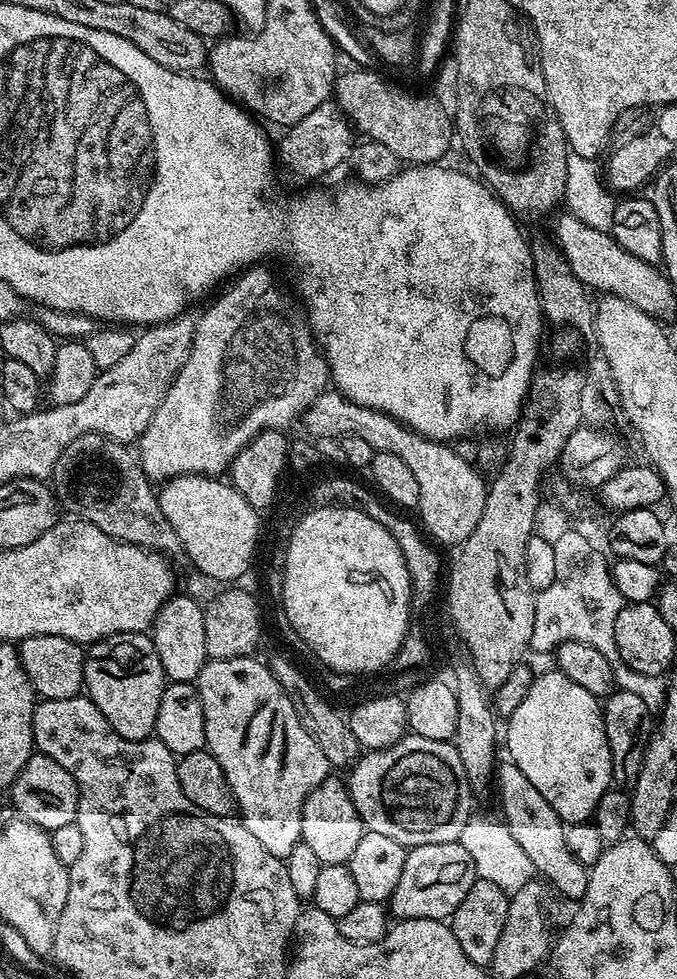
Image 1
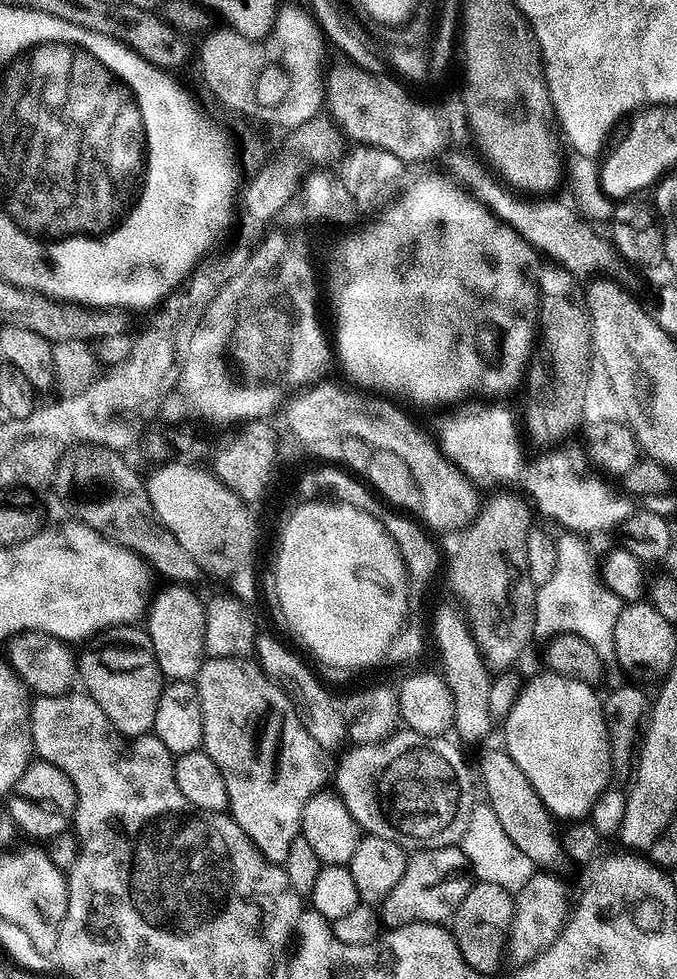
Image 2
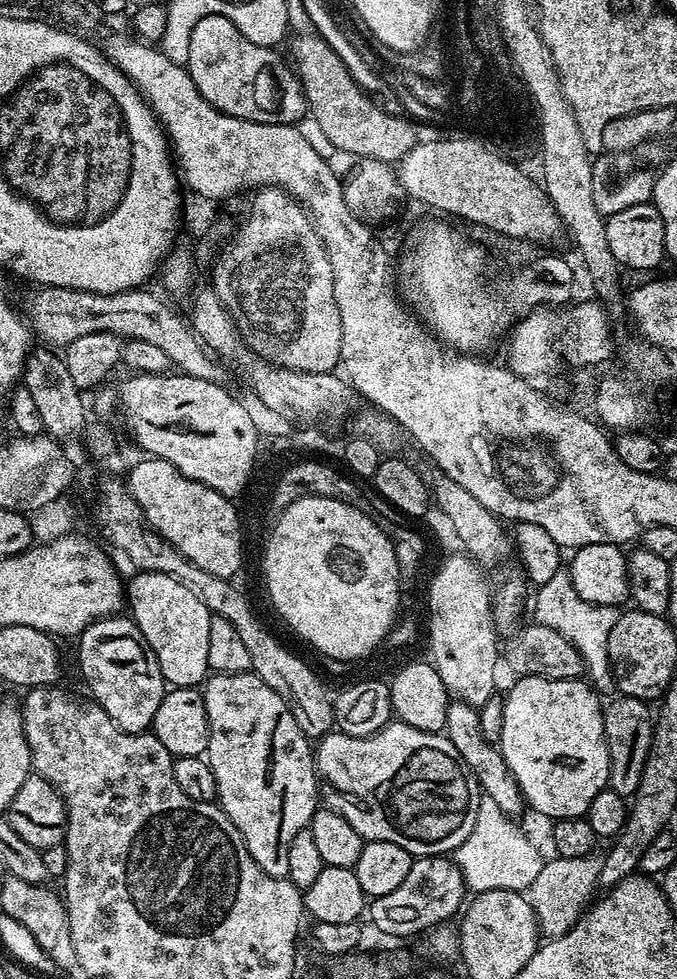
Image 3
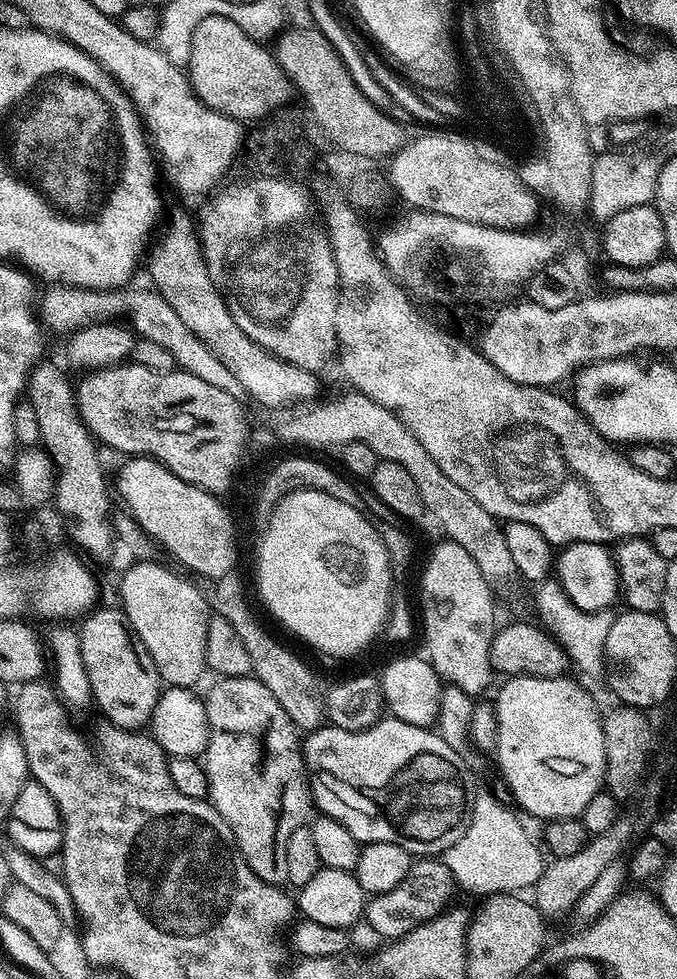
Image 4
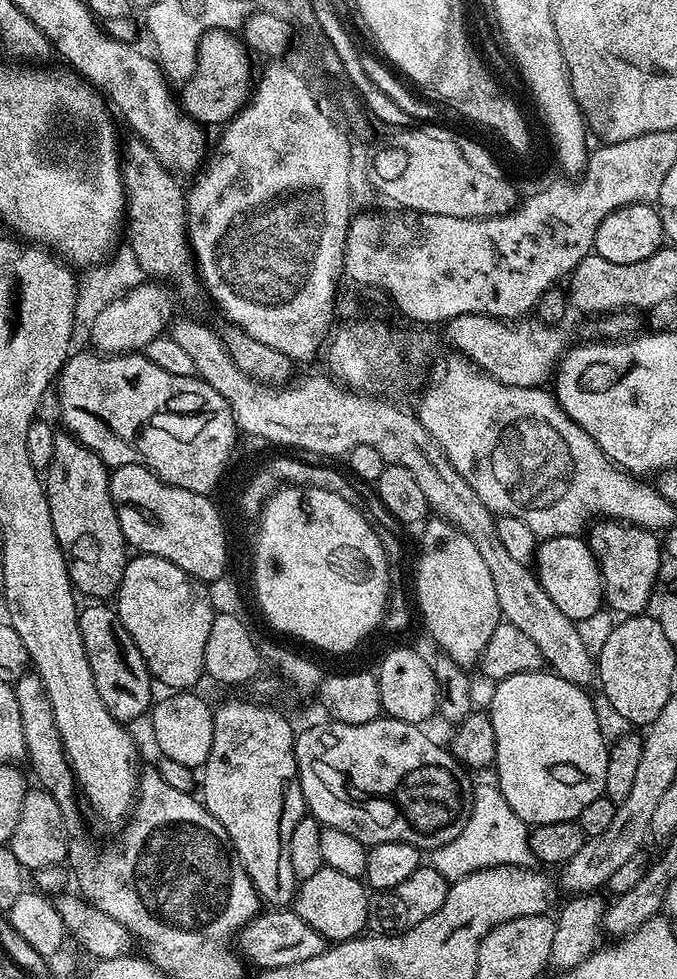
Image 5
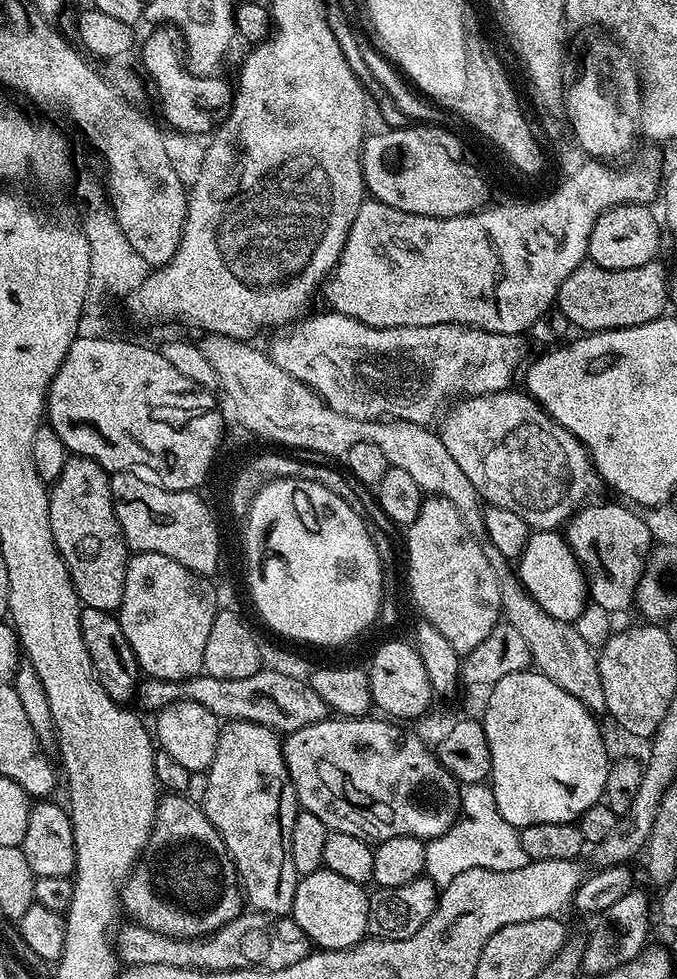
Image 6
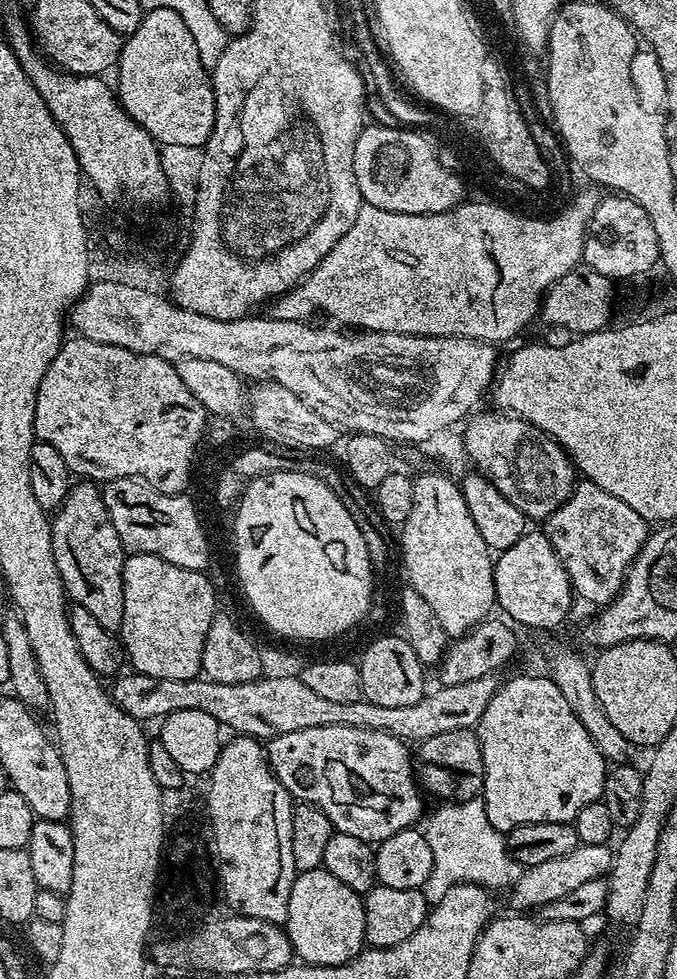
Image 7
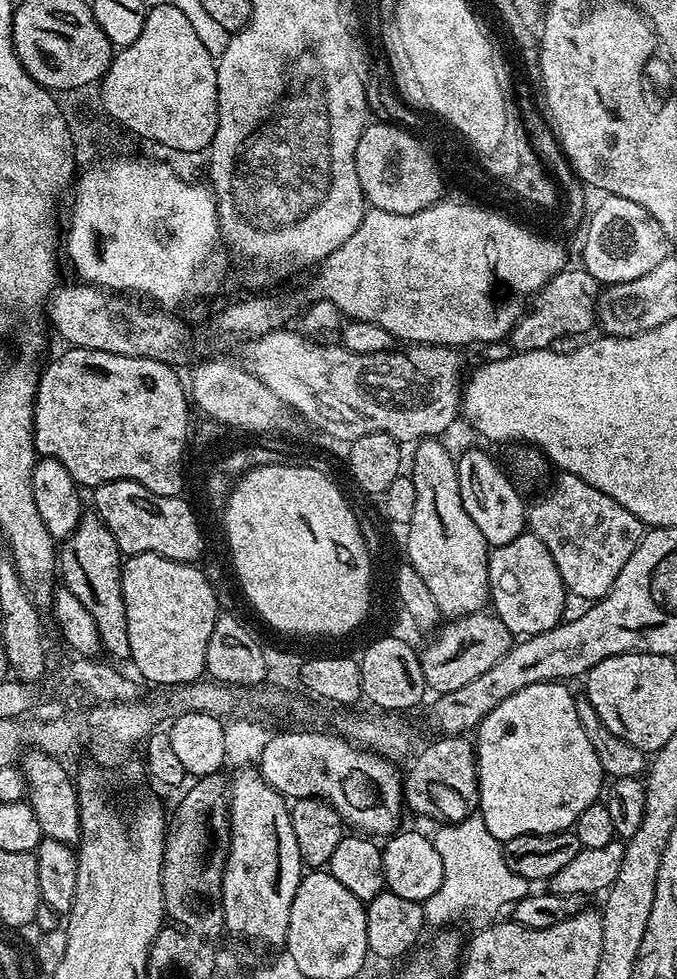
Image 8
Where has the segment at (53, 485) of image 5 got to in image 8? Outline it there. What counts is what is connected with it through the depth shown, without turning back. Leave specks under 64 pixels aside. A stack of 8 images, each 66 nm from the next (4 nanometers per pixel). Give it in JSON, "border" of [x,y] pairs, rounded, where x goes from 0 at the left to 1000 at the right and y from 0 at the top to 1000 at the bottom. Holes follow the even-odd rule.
{"border":[[[120,526],[115,537],[109,537],[106,544],[87,557],[86,588],[93,600],[100,601],[103,607],[109,607],[109,611],[115,611],[121,619],[127,619],[133,631],[139,631],[139,639],[145,639],[145,652],[152,669],[165,676],[188,675],[192,671],[192,648],[186,648],[186,615],[180,607],[179,583],[180,565],[174,554],[168,554],[168,545],[162,545],[162,541],[148,532],[146,527]]]}

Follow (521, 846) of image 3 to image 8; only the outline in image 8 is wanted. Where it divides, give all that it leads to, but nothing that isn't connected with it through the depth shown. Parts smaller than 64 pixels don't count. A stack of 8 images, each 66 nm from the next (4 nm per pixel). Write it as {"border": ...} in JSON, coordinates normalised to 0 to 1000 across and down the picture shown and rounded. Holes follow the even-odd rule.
{"border":[[[706,831],[690,834],[687,838],[651,841],[645,846],[650,847],[641,850],[638,863],[653,876],[653,903],[647,909],[641,909],[641,913],[635,913],[635,917],[623,920],[626,939],[634,945],[668,946],[674,939],[679,940],[687,936],[702,946],[719,946],[728,943],[731,936],[727,935],[737,927],[749,928],[773,915],[781,914],[783,901],[759,893],[759,889],[747,885],[740,859],[733,858],[724,848],[718,848],[718,840]]]}

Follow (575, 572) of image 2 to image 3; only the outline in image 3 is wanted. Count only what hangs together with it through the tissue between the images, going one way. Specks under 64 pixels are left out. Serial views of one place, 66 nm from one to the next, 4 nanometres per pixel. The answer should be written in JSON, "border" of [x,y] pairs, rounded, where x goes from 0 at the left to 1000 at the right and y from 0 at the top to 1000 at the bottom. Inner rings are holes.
{"border":[[[827,583],[793,602],[789,615],[787,634],[798,638],[812,639],[824,644],[836,653],[860,667],[870,696],[882,708],[889,711],[903,710],[908,706],[908,695],[900,677],[901,645],[911,635],[914,624],[910,621],[883,619],[855,611],[846,601],[846,594],[838,583]]]}

